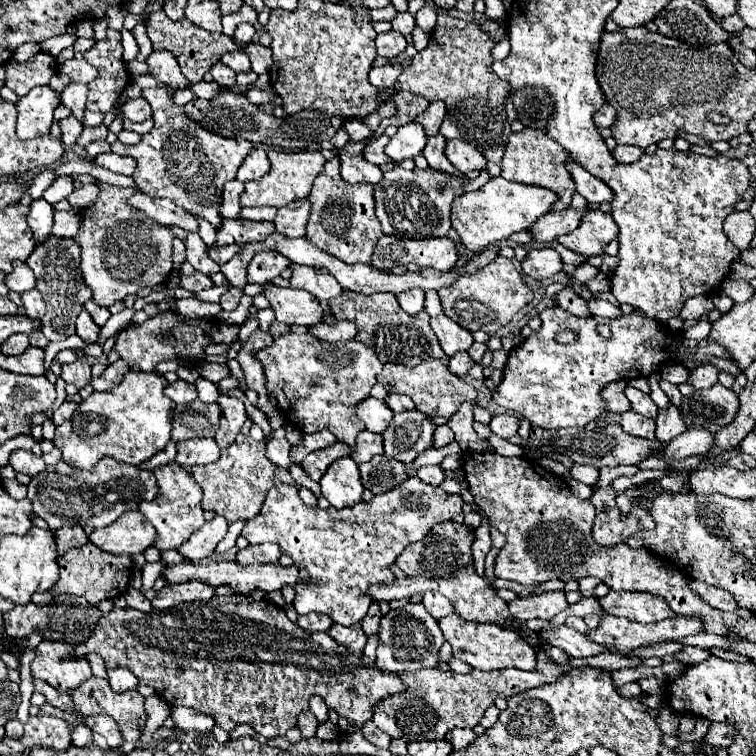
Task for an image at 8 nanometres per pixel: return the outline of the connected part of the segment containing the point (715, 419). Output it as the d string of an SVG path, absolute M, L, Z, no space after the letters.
M715 384L707 390L697 390L691 398L683 398L681 416L689 428L707 428L719 432L739 410L739 400L733 390Z

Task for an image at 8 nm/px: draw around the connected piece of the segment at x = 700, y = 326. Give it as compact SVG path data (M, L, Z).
M699 320L695 322L689 330L685 330L685 340L689 346L697 346L699 340L707 338L709 336L709 330L711 330L711 322L709 320Z

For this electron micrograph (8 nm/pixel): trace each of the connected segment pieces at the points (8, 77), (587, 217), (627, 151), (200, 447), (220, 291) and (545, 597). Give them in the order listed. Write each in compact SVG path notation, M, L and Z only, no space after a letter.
M39 52L21 64L11 58L5 62L5 84L17 92L17 96L25 96L31 88L49 84L49 78L55 74L55 70L55 58L45 52Z
M595 208L583 214L581 224L573 232L557 240L565 248L589 258L589 256L603 254L603 248L615 238L617 238L617 224L607 212L601 212Z
M627 144L627 146L617 146L611 154L613 154L613 158L615 158L619 164L633 164L633 162L637 162L637 160L645 154L645 150L639 148L639 146Z
M193 438L177 444L177 458L175 462L181 466L195 466L195 464L209 464L219 458L219 446L211 438Z
M223 284L223 286L213 286L213 288L207 288L203 292L197 292L195 298L197 300L203 300L203 302L219 302L219 298L229 290L229 284Z
M547 592L539 596L527 596L527 598L517 598L507 602L509 612L515 620L531 620L531 618L543 618L551 620L555 614L563 612L569 604L565 600L565 592Z

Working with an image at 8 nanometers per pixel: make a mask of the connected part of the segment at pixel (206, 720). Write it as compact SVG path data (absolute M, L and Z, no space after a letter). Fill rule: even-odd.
M173 708L171 718L173 718L175 726L181 728L181 730L211 732L213 726L215 726L213 718L209 718L207 714L203 714L199 710L193 710L193 708Z

